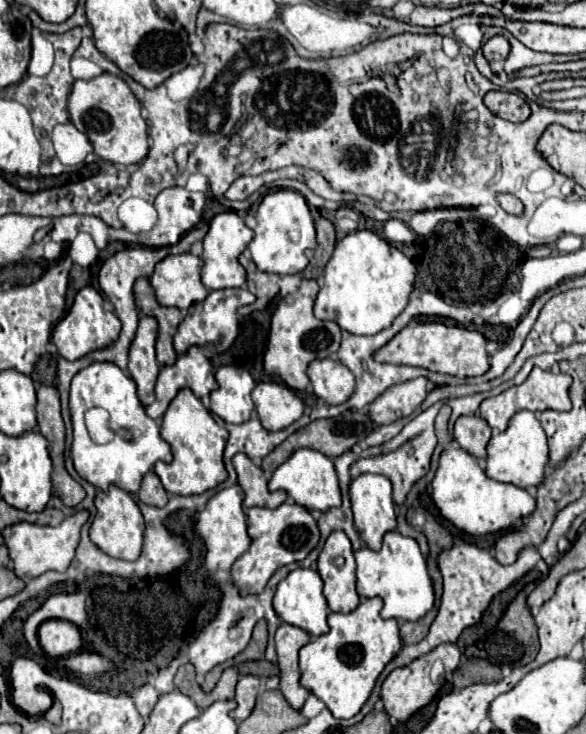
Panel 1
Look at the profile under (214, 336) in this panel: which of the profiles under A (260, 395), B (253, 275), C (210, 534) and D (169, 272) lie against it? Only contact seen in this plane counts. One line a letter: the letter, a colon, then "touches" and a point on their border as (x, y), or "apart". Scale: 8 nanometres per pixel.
A: apart
B: touches (248, 304)
C: apart
D: touches (197, 301)

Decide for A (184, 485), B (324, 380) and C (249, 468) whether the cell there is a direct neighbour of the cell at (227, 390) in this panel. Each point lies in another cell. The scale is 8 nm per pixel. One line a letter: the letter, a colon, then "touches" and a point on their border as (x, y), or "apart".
A: touches (214, 415)
B: apart
C: apart

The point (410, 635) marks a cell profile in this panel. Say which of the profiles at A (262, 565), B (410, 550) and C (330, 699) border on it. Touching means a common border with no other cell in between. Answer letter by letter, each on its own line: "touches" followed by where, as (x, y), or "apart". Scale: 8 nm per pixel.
A: apart
B: touches (418, 618)
C: touches (399, 634)

